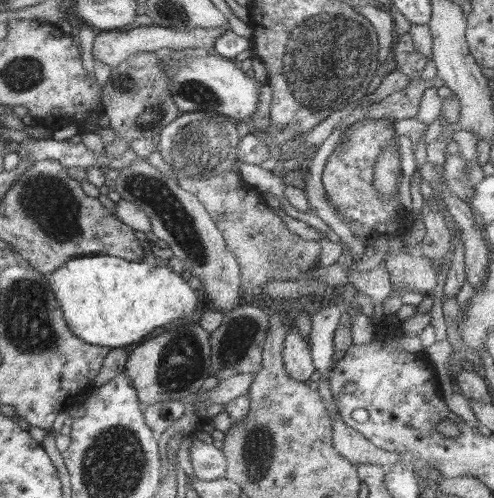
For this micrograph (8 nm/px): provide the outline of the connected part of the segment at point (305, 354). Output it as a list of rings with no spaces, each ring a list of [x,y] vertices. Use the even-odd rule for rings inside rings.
[[[298,328],[289,329],[282,343],[283,364],[294,380],[309,382],[312,374],[316,373],[309,344],[304,341]]]

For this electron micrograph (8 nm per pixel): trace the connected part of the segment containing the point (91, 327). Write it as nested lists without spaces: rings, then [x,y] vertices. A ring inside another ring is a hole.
[[[108,255],[72,257],[64,266],[51,272],[48,279],[72,332],[88,344],[104,348],[136,346],[144,342],[148,332],[152,334],[162,326],[170,326],[170,322],[178,324],[182,322],[182,318],[188,316],[194,320],[192,314],[196,314],[200,306],[200,294],[194,288],[190,288],[190,284],[181,274],[146,260],[129,261]]]

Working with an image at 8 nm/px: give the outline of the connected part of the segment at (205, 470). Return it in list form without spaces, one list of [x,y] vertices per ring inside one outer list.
[[[196,433],[190,435],[192,444],[190,444],[190,460],[192,462],[192,468],[194,474],[204,480],[212,480],[222,478],[225,476],[228,470],[228,461],[225,458],[225,454],[222,453],[221,449],[215,448],[214,444],[208,444],[208,442],[202,442],[196,437]]]

